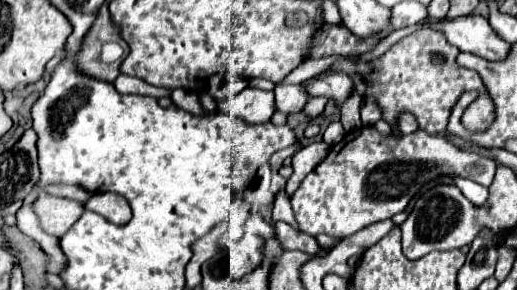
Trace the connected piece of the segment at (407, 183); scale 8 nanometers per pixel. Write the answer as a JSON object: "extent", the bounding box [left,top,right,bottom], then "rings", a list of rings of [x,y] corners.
{"extent":[290,126,496,238],"rings":[[[362,126],[358,130],[348,132],[340,144],[332,146],[326,160],[320,162],[304,178],[300,188],[294,192],[290,204],[302,232],[310,236],[328,234],[332,238],[348,238],[370,224],[388,220],[394,214],[402,212],[408,206],[408,202],[416,196],[416,190],[420,190],[430,180],[462,176],[482,186],[490,186],[494,174],[496,174],[494,160],[474,152],[460,150],[442,134],[428,134],[424,130],[416,130],[412,134],[382,134],[374,126]]]}

